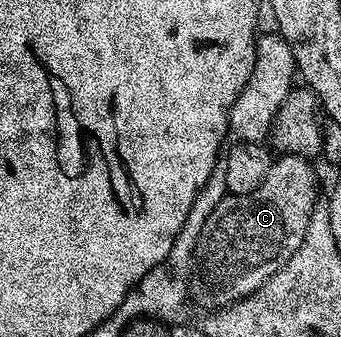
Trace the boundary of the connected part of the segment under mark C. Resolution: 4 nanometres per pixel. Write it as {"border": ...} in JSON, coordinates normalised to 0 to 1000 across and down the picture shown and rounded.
{"border":[[[827,457],[801,484],[801,496],[789,501],[789,519],[771,534],[771,546],[760,558],[748,558],[748,570],[733,576],[672,576],[648,591],[648,599],[619,629],[619,641],[607,641],[607,653],[589,665],[589,697],[578,715],[572,745],[572,769],[578,766],[578,861],[616,896],[616,911],[645,914],[672,908],[683,896],[695,896],[704,884],[736,878],[736,866],[748,866],[774,843],[795,819],[806,819],[806,807],[818,807],[818,795],[830,795],[830,783],[842,783],[842,772],[853,772],[853,760],[877,736],[877,724],[889,724],[894,691],[906,674],[906,647],[918,638],[918,623],[935,605],[930,588],[930,516],[918,507],[921,484],[900,469],[880,469],[862,457]]]}

